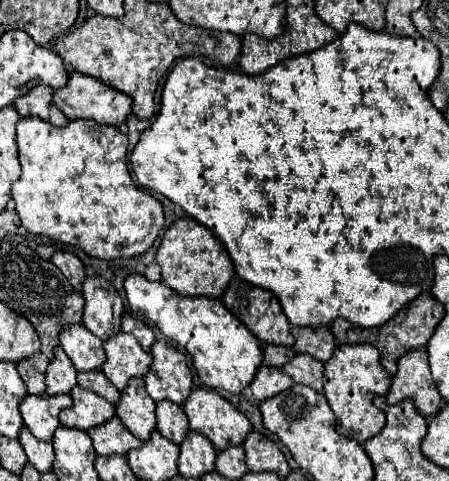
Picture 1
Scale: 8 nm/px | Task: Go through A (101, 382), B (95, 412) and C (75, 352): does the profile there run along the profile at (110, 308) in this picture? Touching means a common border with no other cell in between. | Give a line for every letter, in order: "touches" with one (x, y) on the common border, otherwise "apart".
A: apart
B: apart
C: touches (92, 332)

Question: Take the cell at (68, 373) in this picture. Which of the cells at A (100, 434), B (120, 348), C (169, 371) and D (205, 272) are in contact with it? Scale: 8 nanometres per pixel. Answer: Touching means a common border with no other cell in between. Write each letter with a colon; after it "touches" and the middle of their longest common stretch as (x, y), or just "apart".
A: apart
B: apart
C: apart
D: apart

